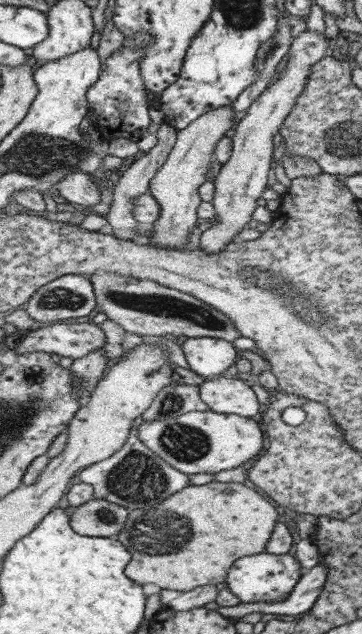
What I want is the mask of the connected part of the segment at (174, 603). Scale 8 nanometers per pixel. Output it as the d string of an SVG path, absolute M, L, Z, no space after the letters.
M202 585L187 592L162 589L158 593L160 607L171 611L188 611L213 601L217 591L214 585Z

